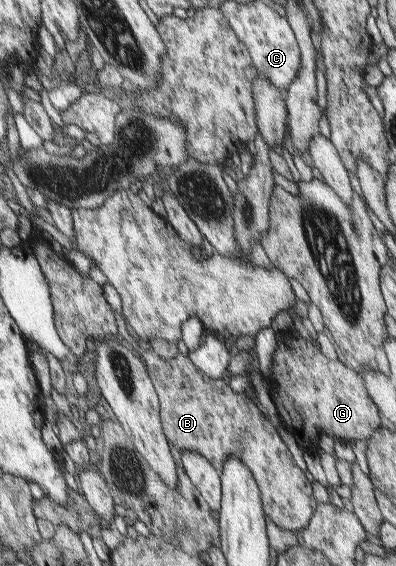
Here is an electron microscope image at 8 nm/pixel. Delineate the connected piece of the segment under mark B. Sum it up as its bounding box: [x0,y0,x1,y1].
[140,349,316,532]

